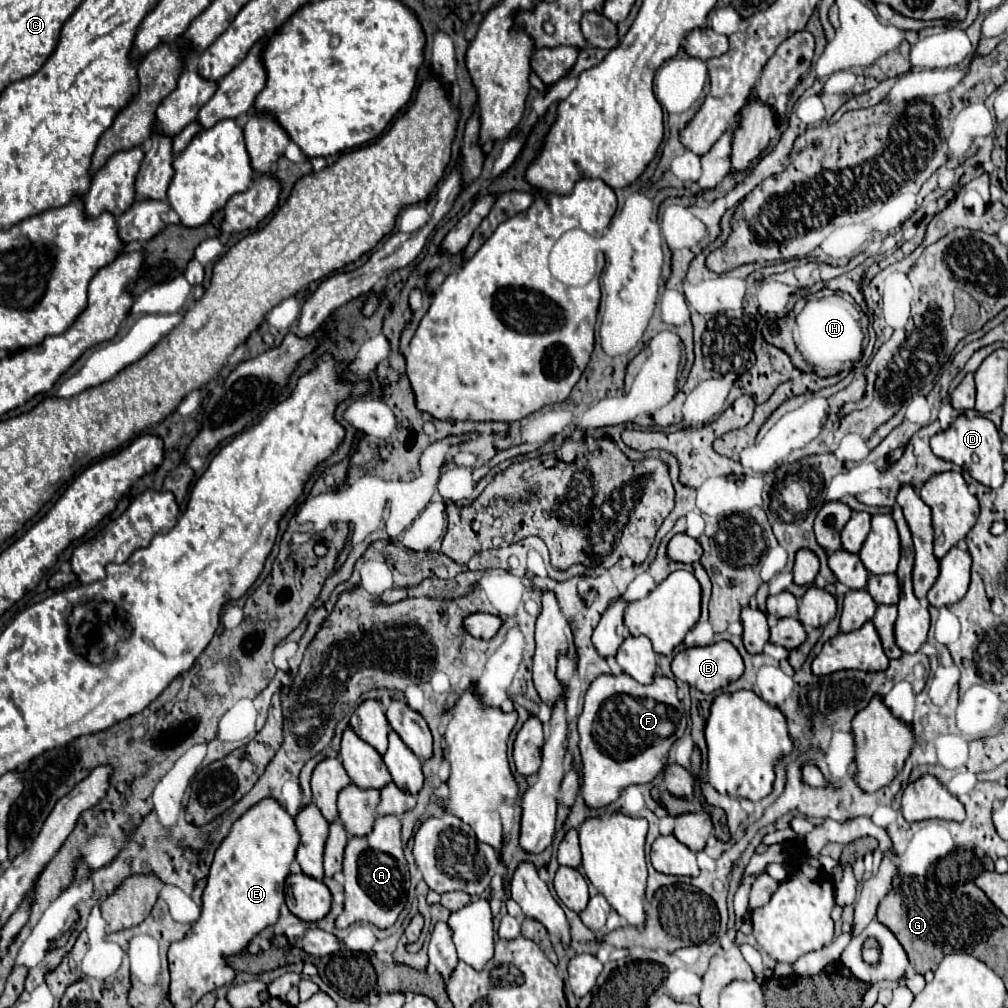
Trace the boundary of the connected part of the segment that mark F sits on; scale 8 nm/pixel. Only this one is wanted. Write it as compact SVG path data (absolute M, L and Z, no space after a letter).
M607 674L591 682L577 726L583 764L581 796L589 808L605 808L627 786L647 784L663 772L669 748L683 736L687 720L671 678L657 674L655 682L645 686L627 674Z

